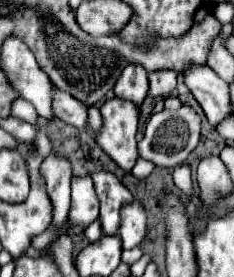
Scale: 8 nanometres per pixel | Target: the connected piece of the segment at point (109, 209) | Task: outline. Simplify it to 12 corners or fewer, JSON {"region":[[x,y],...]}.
{"region":[[95,172],[103,234],[119,232],[119,212],[133,194],[111,172]]}

